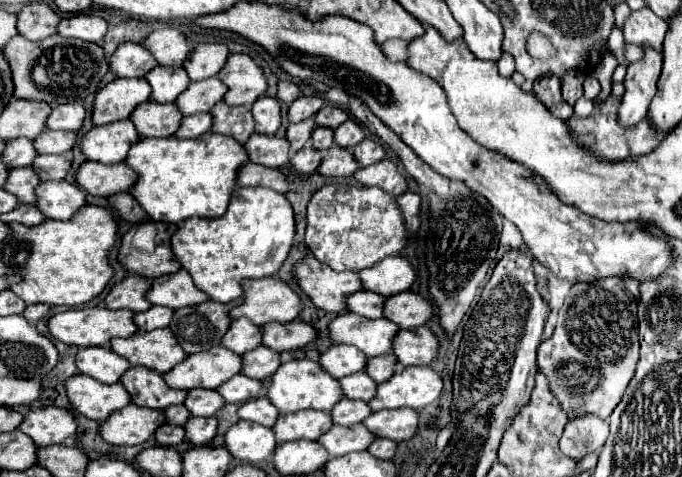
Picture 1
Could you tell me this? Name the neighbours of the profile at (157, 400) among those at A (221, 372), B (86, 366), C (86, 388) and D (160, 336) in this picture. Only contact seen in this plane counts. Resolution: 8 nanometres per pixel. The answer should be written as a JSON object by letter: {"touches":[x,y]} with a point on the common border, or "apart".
{"A":{"touches":[170,386]},"B":{"touches":[122,373]},"C":{"touches":[126,391]},"D":{"touches":[148,369]}}

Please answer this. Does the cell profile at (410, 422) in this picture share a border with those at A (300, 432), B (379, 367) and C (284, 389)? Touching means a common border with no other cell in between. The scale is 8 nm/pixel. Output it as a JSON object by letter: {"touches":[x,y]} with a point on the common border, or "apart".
{"A":"apart","B":"apart","C":"apart"}

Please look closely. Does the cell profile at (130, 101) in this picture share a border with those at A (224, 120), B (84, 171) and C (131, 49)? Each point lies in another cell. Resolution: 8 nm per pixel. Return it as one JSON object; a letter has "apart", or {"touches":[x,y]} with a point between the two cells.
{"A":"apart","B":"apart","C":{"touches":[130,76]}}

